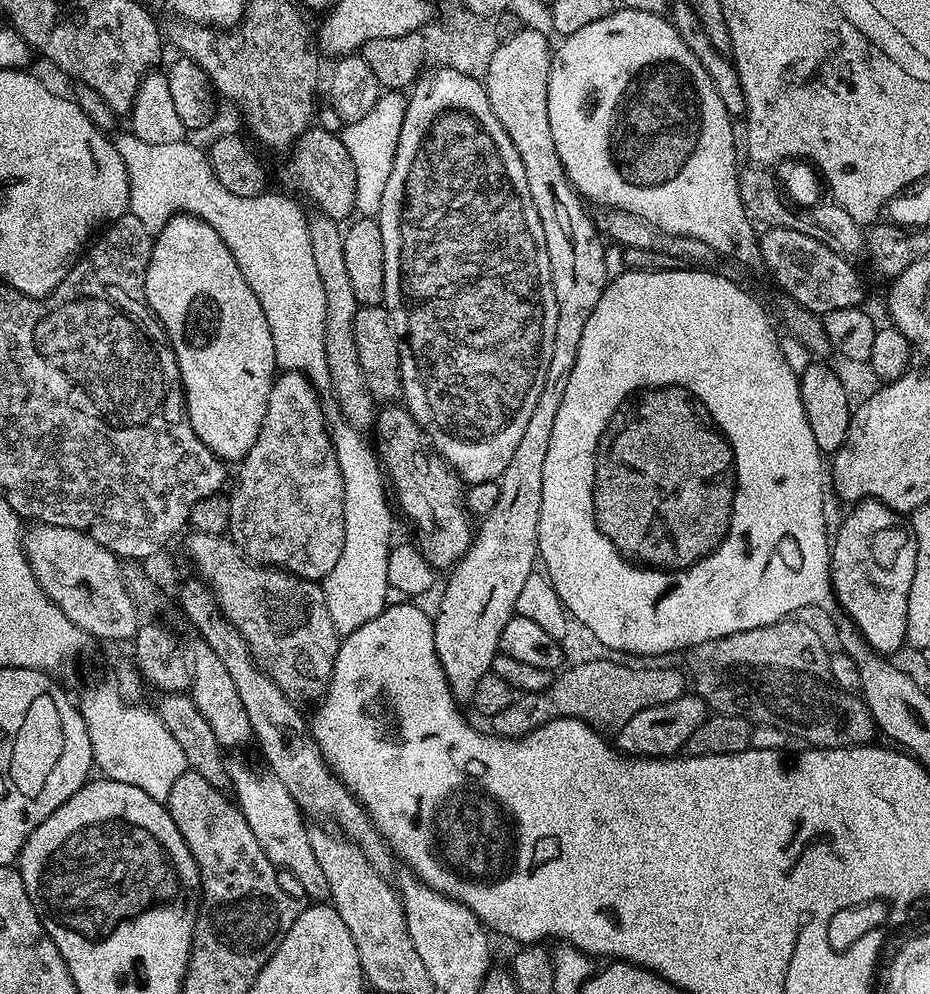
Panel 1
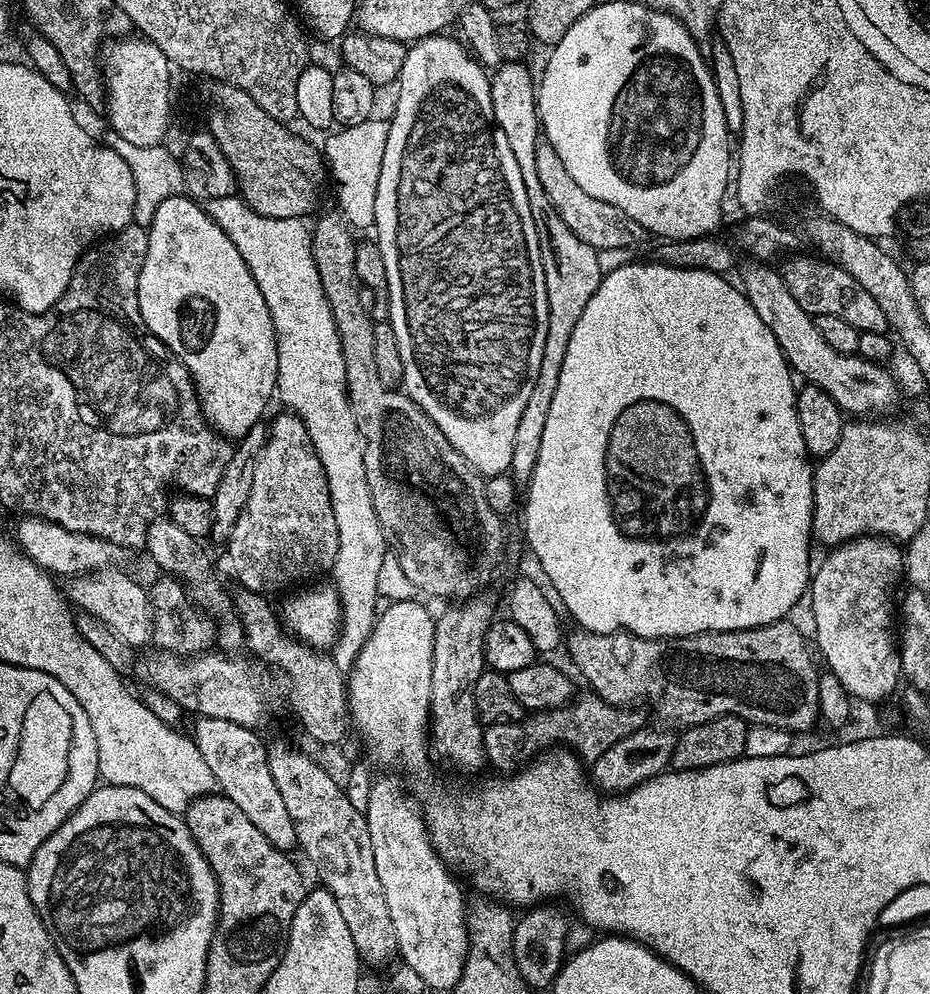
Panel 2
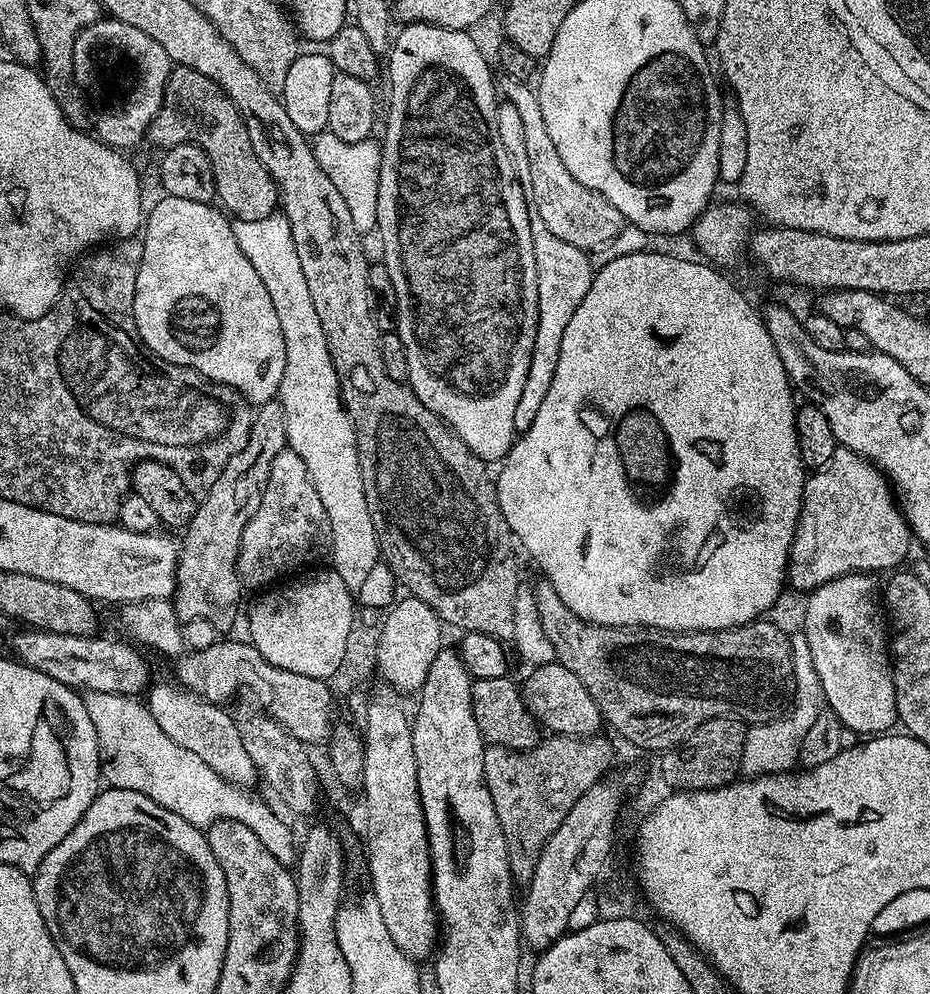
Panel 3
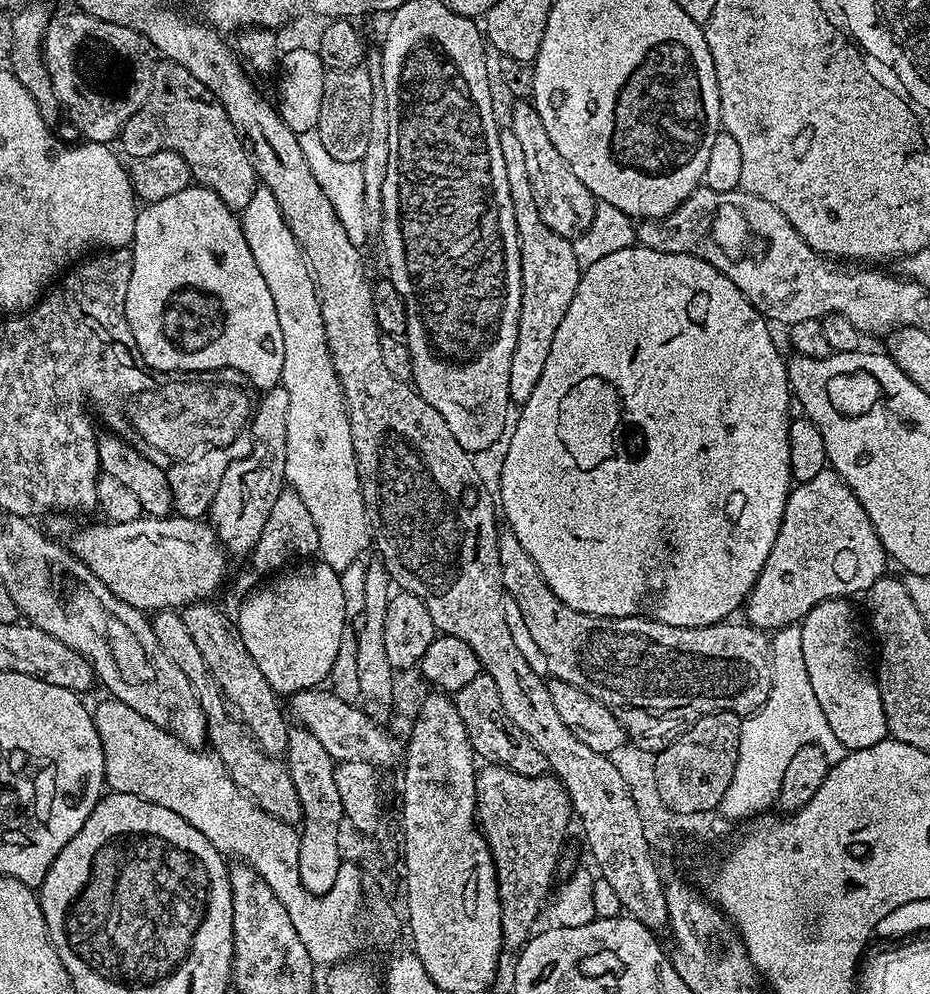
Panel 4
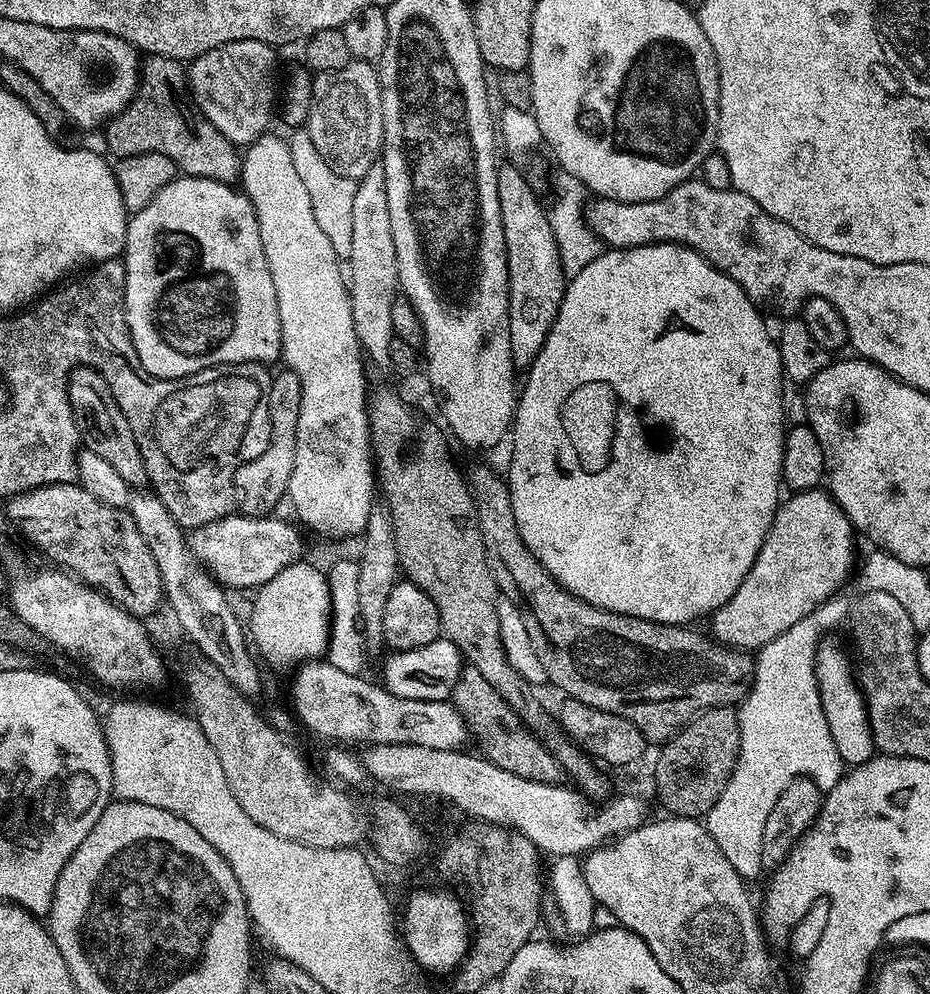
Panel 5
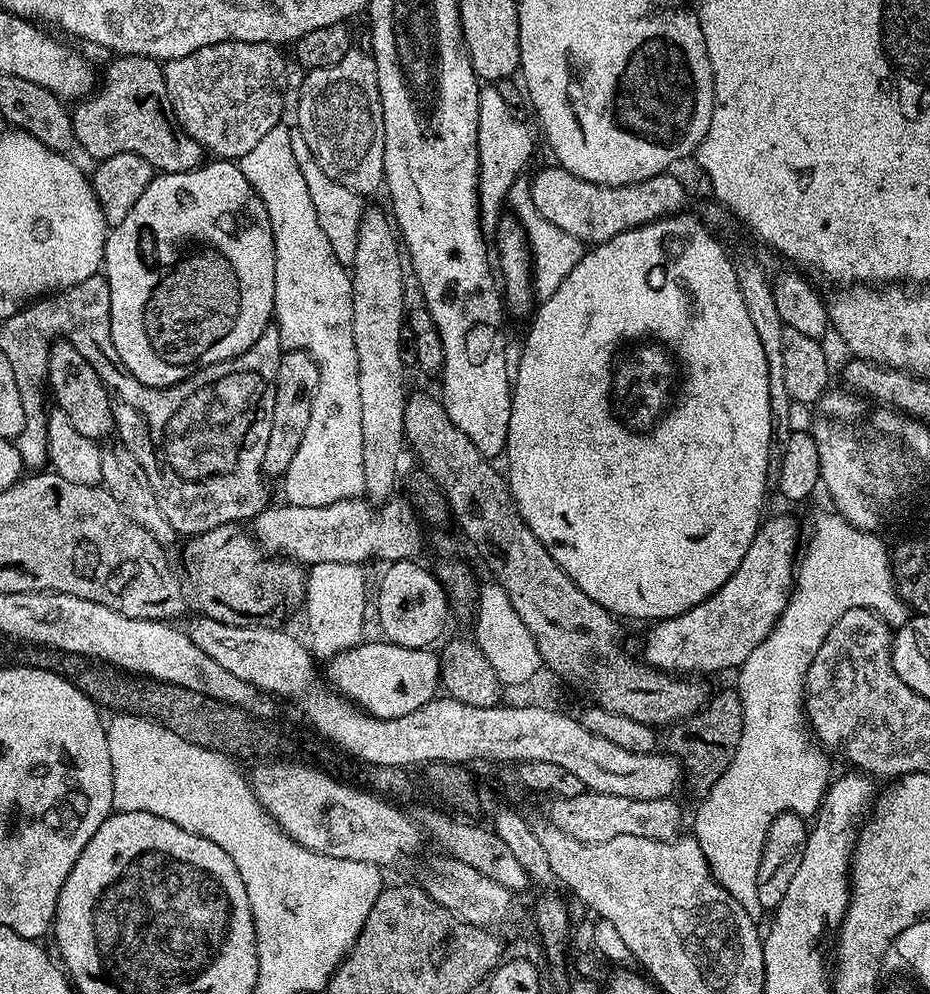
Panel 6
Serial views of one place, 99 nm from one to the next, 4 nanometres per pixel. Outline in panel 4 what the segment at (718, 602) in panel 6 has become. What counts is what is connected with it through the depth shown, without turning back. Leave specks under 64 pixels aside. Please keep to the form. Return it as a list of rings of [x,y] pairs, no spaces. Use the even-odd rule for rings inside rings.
[[[824,467],[822,474],[797,483],[788,495],[786,514],[783,515],[782,526],[778,538],[770,552],[770,558],[752,593],[748,595],[742,612],[745,612],[747,623],[754,628],[779,630],[803,621],[804,615],[823,600],[836,600],[848,596],[850,592],[867,593],[874,586],[879,576],[885,575],[884,563],[890,557],[884,542],[876,531],[872,518],[864,509],[864,503],[855,495],[850,485],[831,467]]]

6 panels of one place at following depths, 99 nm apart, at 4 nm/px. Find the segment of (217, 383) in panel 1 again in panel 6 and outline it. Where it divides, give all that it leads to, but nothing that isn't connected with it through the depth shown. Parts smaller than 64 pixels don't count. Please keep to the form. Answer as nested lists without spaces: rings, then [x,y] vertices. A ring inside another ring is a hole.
[[[212,158],[200,165],[199,168],[190,170],[189,172],[165,172],[163,174],[153,175],[150,186],[146,186],[146,190],[142,190],[142,198],[138,198],[138,202],[134,202],[134,210],[130,210],[130,214],[126,218],[122,218],[120,224],[115,225],[108,233],[108,241],[104,244],[104,262],[102,265],[102,275],[110,286],[110,338],[114,342],[114,350],[118,350],[118,358],[120,364],[134,378],[138,378],[138,382],[142,382],[151,388],[168,388],[171,384],[177,384],[186,379],[187,376],[197,372],[199,368],[205,368],[207,364],[217,364],[218,362],[226,362],[230,358],[234,358],[238,354],[242,354],[246,350],[250,350],[250,346],[254,346],[254,342],[258,342],[258,338],[262,334],[262,330],[266,330],[268,324],[274,320],[274,262],[276,255],[274,254],[274,238],[272,237],[272,227],[270,226],[270,218],[266,214],[266,206],[262,202],[262,198],[254,190],[254,186],[250,186],[250,182],[246,178],[246,174],[242,174],[239,163],[226,160],[223,158]]]

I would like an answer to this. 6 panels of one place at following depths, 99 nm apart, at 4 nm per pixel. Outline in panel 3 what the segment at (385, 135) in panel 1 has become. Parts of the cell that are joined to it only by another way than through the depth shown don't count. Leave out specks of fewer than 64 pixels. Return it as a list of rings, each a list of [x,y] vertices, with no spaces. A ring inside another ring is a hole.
[[[324,131],[315,137],[313,152],[319,166],[326,171],[346,201],[351,220],[362,236],[375,231],[377,222],[378,182],[380,181],[381,154],[383,149],[375,139],[369,138],[356,143],[345,143],[333,132]]]

